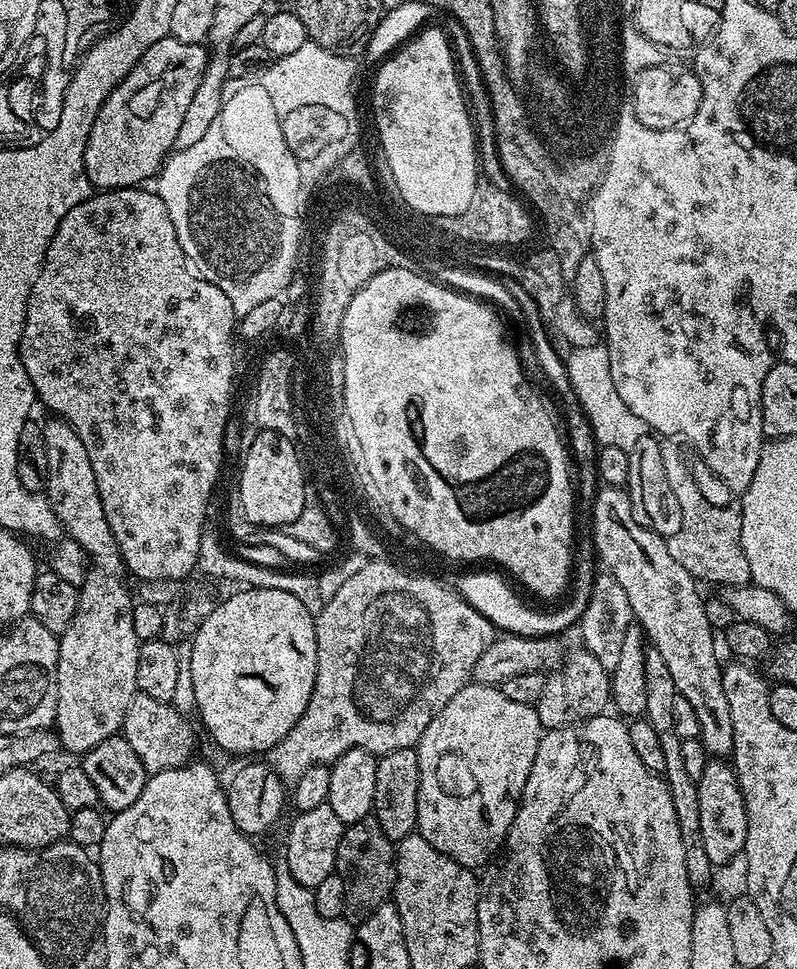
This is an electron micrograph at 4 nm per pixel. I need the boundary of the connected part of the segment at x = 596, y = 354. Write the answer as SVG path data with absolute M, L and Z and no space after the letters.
M603 343L594 346L573 348L567 353L566 363L570 386L590 422L592 432L596 435L596 443L600 448L618 446L618 450L629 452L646 435L650 429L626 402L622 402L618 390L614 386L614 378L610 378L610 354Z

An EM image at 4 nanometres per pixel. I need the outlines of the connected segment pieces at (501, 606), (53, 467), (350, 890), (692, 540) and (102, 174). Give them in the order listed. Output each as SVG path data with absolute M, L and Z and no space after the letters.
M588 538L575 541L572 571L570 573L570 593L572 592L572 597L561 608L552 608L549 612L535 612L530 605L523 604L516 597L515 590L507 584L509 581L499 571L496 572L468 572L465 576L455 578L454 585L462 598L465 599L465 602L470 606L474 606L474 610L478 610L478 614L486 617L491 622L493 628L501 633L513 636L543 636L552 638L560 634L556 632L564 632L571 624L573 627L580 623L582 614L590 602L592 587L598 575L596 546Z
M48 418L52 420L43 421L44 441L46 442L46 458L48 459L48 482L46 485L46 495L50 506L54 510L54 514L58 514L60 524L63 526L67 539L78 542L78 546L82 548L85 556L88 558L88 573L84 579L84 583L79 585L78 591L78 610L74 614L74 622L70 622L70 626L58 637L60 649L58 650L58 666L56 667L56 677L58 678L58 706L56 707L56 722L54 731L58 737L58 744L61 749L65 748L68 752L77 752L83 754L94 750L94 746L98 746L98 742L106 742L106 738L117 735L124 727L124 719L128 713L128 707L132 705L133 700L137 699L138 689L136 679L138 678L138 650L140 649L141 640L134 634L134 618L132 610L134 607L134 596L128 593L128 588L124 585L124 576L126 577L126 569L123 560L120 558L120 547L114 538L114 534L110 530L110 522L106 522L106 510L102 510L102 498L98 494L98 482L94 478L94 466L90 466L90 454L86 454L86 446L82 446L82 438L78 438L78 434L72 429L72 425L63 418Z
M375 818L359 820L345 827L342 842L338 842L335 875L340 876L346 886L343 919L353 926L366 922L378 906L393 899L396 891L396 850L393 840L384 833Z
M672 442L661 443L662 463L666 466L666 479L670 481L670 487L674 489L674 494L678 497L678 506L682 510L682 530L678 534L667 537L668 549L674 557L674 562L682 566L696 577L697 581L708 584L720 584L719 586L739 586L747 584L752 579L750 574L750 562L746 562L746 554L742 546L742 518L740 517L739 507L723 508L720 504L711 504L704 497L702 489L696 485L696 480L692 477L690 469L684 465L684 456L676 448L677 445Z
M169 34L154 42L130 74L120 79L98 110L86 142L84 165L93 189L134 188L159 173L176 148L178 129L186 110L190 110L190 102L194 102L209 55L204 44L183 44Z

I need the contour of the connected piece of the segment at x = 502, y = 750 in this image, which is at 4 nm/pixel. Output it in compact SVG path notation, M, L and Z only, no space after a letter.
M475 682L465 684L462 690L458 690L458 694L454 694L454 698L450 698L450 702L446 702L446 706L433 718L430 726L426 726L418 745L420 753L420 789L418 790L418 818L416 819L418 835L426 838L426 842L430 842L430 846L434 846L434 850L446 854L464 868L479 870L492 855L495 857L501 851L510 826L516 817L520 795L524 793L526 778L530 778L530 766L534 766L534 754L540 745L541 735L540 719L533 705L514 702L514 698L506 698L506 694L496 686L492 687Z

